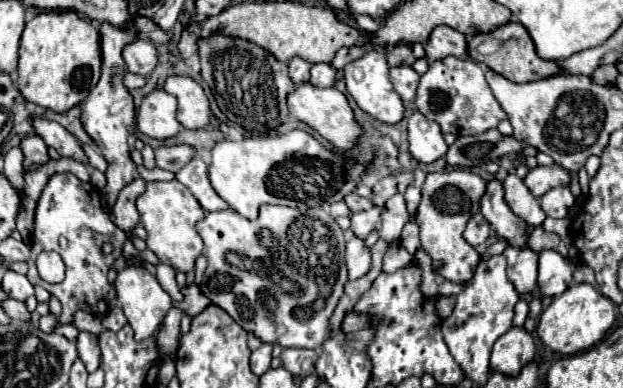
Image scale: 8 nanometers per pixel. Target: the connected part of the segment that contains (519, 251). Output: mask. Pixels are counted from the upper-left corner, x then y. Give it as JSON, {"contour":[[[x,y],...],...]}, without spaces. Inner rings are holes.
{"contour":[[[508,245],[504,249],[504,255],[508,259],[508,277],[512,277],[516,291],[520,295],[534,291],[538,277],[538,253],[532,251],[530,247]]]}

